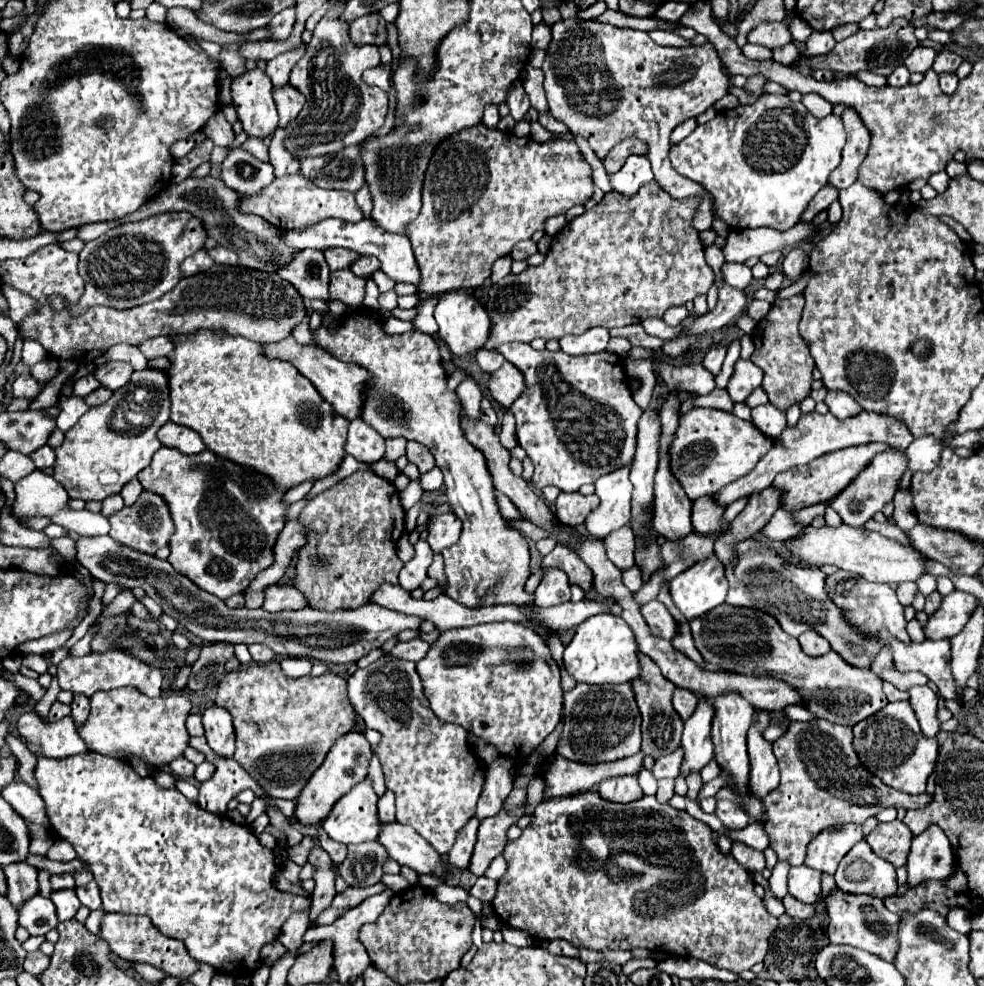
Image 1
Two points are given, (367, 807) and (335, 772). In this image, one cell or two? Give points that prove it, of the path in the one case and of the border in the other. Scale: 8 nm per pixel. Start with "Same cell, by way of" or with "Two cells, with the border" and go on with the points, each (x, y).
Two cells, with the border (323, 825), (337, 800), (355, 784), (358, 784), (367, 777)

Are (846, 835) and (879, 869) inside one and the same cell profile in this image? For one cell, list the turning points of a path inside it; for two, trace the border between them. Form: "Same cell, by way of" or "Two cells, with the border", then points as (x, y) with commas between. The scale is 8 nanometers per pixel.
Two cells, with the border (834, 875), (845, 854), (857, 842), (865, 839)

